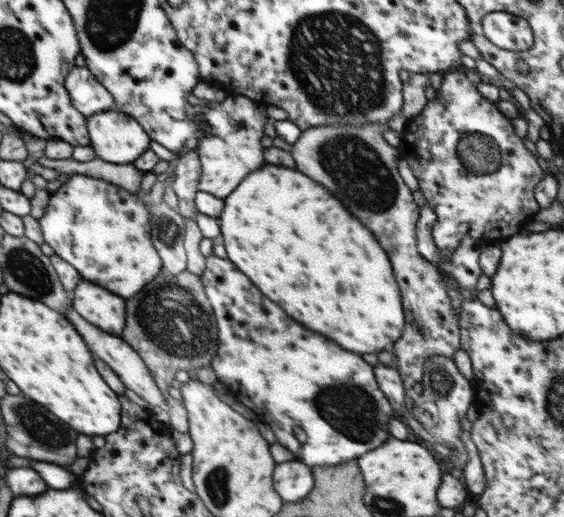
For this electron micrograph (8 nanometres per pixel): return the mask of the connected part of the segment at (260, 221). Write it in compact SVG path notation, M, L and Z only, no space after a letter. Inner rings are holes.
M267 165L253 171L224 199L224 207L219 216L220 241L225 246L227 259L297 323L333 339L345 351L353 353L381 351L403 335L407 323L401 291L387 253L381 249L373 233L353 219L325 187L301 171Z

